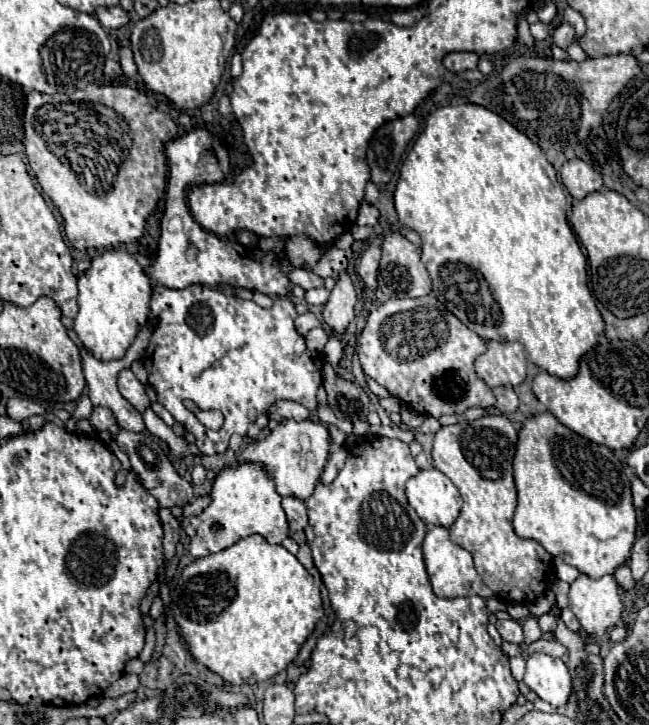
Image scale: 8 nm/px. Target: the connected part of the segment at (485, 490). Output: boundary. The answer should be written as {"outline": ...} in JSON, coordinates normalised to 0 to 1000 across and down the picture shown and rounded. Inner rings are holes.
{"outline":[[[743,574],[737,579],[715,579],[696,588],[681,588],[669,601],[666,632],[669,643],[684,651],[712,681],[712,703],[706,717],[693,726],[693,742],[700,750],[718,756],[730,767],[730,778],[749,808],[777,830],[820,830],[832,822],[832,800],[851,794],[851,767],[826,745],[795,739],[789,728],[789,709],[795,703],[795,668],[789,634],[795,626],[798,590],[780,574]]]}

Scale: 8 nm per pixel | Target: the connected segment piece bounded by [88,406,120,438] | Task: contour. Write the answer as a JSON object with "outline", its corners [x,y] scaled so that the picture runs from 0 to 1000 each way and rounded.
{"outline":[[[157,560],[145,563],[145,566],[142,566],[142,574],[139,574],[136,579],[139,579],[139,585],[142,585],[148,593],[166,593],[166,596],[173,599],[173,604],[179,604],[179,593],[185,593],[185,588],[182,588],[173,566],[157,563]]]}

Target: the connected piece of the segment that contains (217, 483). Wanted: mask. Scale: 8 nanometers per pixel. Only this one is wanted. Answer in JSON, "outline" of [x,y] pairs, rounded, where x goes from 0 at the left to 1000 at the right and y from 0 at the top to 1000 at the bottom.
{"outline":[[[370,637],[364,646],[339,648],[327,665],[320,701],[299,714],[280,717],[280,728],[293,739],[293,764],[299,770],[320,767],[320,761],[330,764],[385,737],[401,737],[416,750],[431,750],[447,737],[431,690],[416,654],[398,637]]]}

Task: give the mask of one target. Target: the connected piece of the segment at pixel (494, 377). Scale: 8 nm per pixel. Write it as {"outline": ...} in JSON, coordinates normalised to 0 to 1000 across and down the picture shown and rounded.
{"outline":[[[752,472],[752,483],[733,494],[733,516],[755,532],[798,532],[810,521],[810,486],[801,472]]]}

